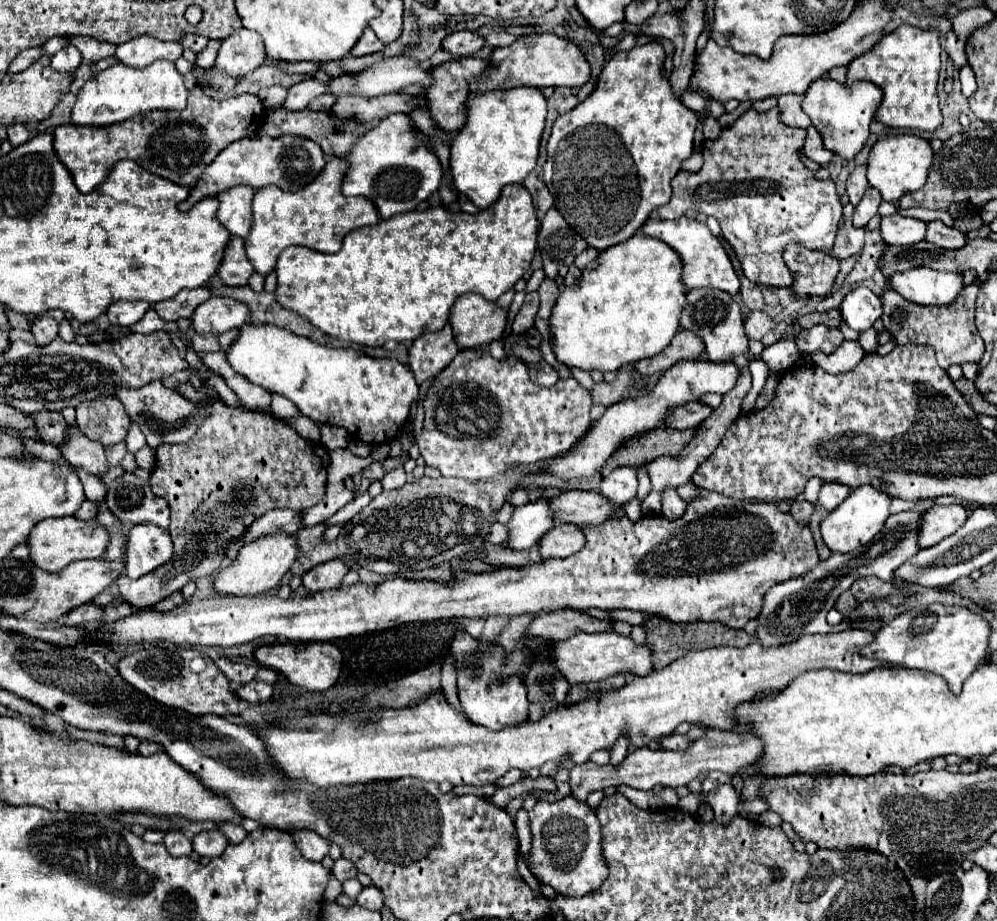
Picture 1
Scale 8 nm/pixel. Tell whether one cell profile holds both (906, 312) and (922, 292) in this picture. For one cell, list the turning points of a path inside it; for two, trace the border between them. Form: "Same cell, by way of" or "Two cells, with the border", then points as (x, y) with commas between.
Two cells, with the border (888, 281), (899, 296), (920, 305), (949, 305), (958, 298), (958, 295), (965, 287)

